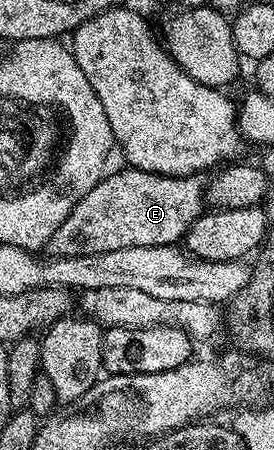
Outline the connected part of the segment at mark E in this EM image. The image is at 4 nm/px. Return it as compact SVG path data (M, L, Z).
M123 167L120 173L108 172L80 201L75 202L73 211L53 231L46 252L53 257L76 257L77 255L101 255L105 251L121 251L121 247L153 247L173 245L186 238L189 227L205 212L205 194L208 182L198 173L187 177L174 177L150 173L140 169Z

